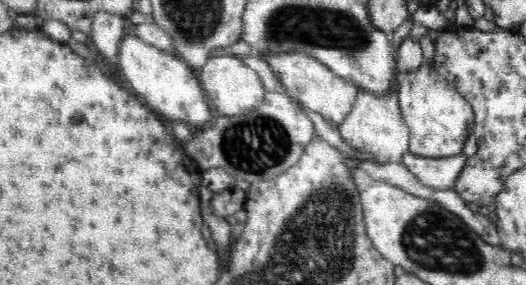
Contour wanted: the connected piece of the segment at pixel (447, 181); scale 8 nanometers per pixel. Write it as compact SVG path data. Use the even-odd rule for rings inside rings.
M405 153L402 162L423 184L434 190L453 190L467 157L462 153L449 158L432 159Z

